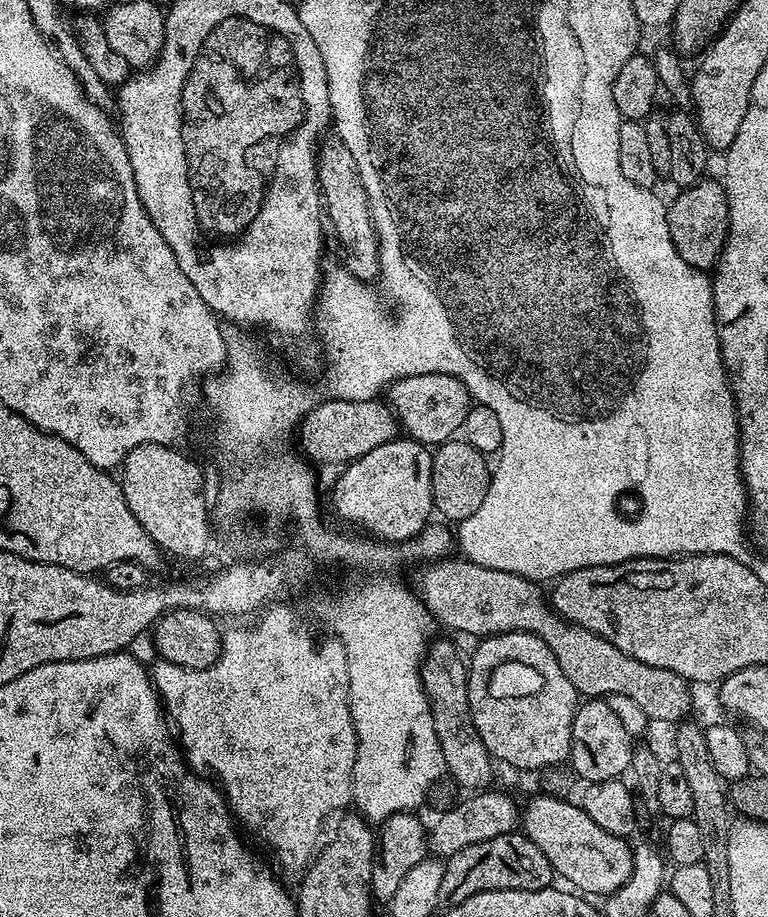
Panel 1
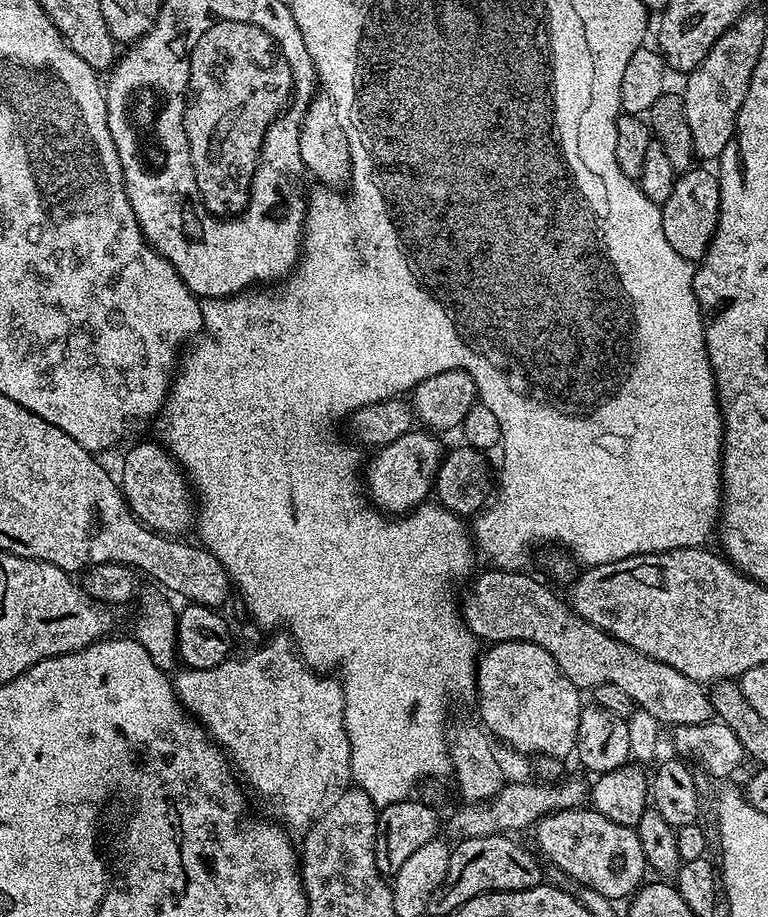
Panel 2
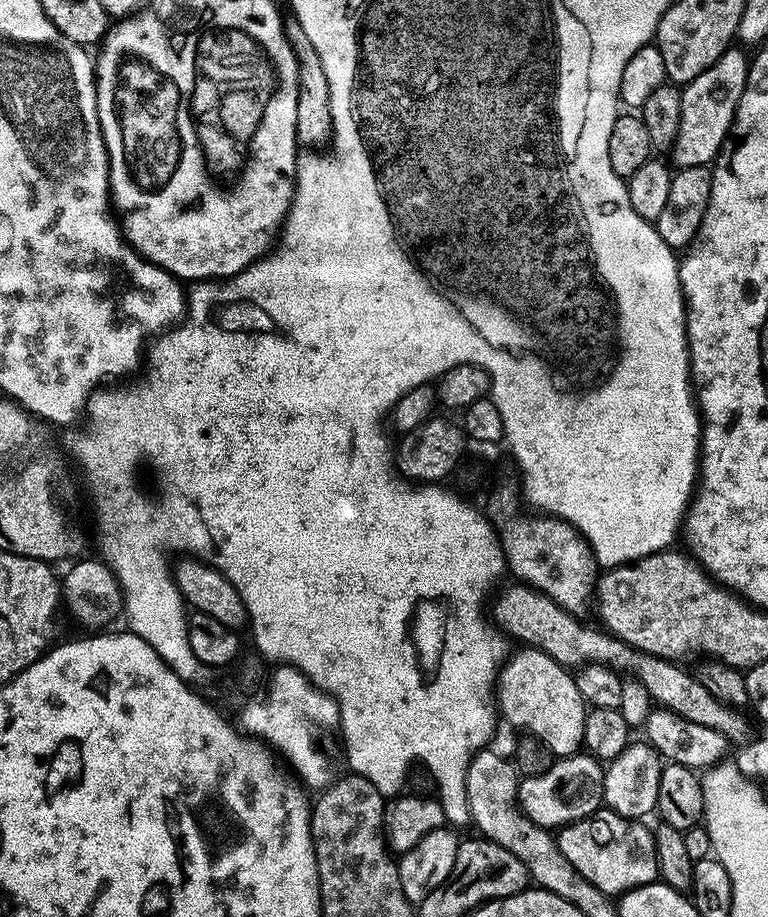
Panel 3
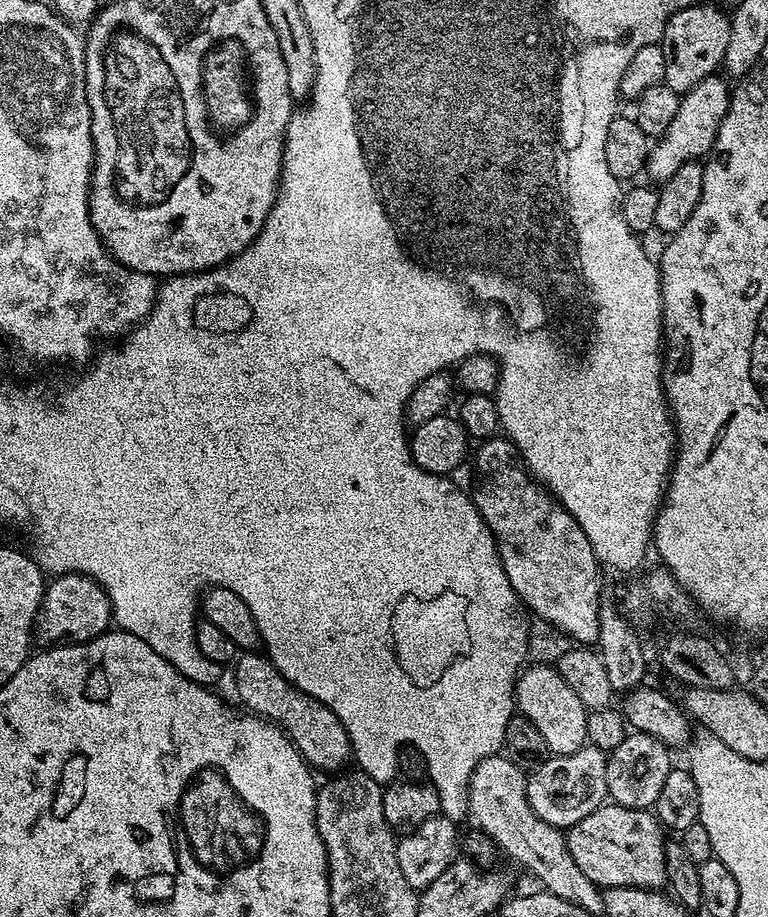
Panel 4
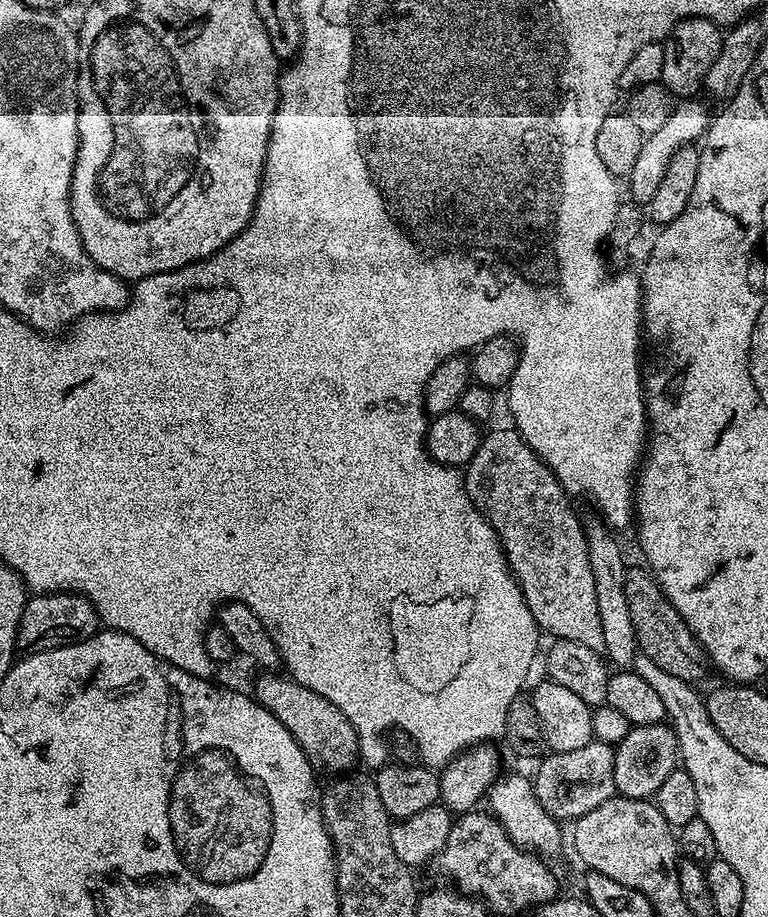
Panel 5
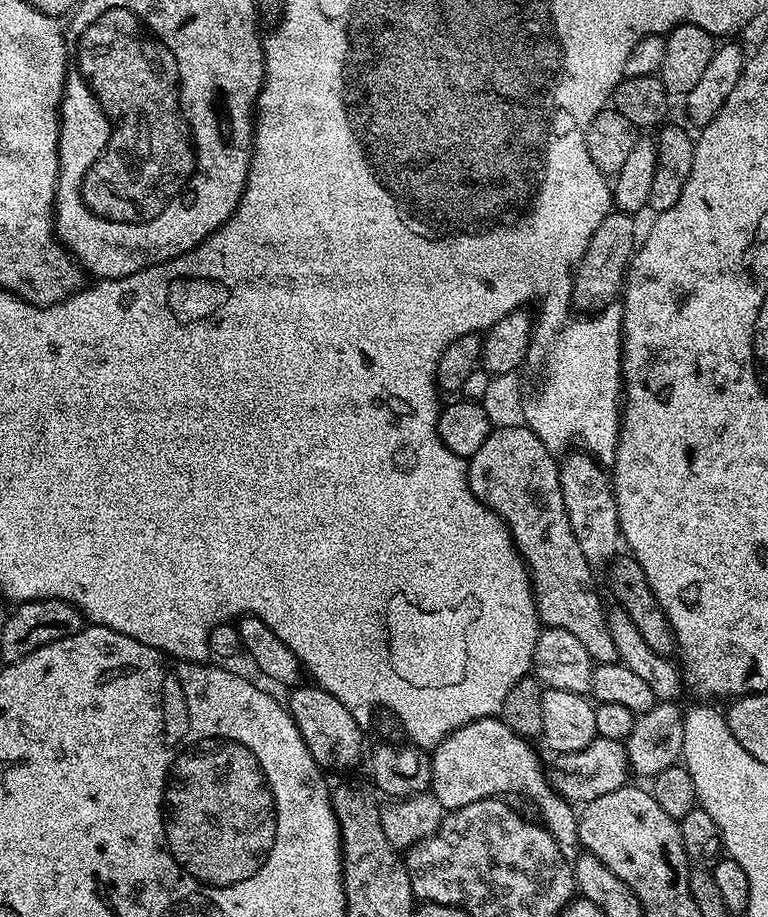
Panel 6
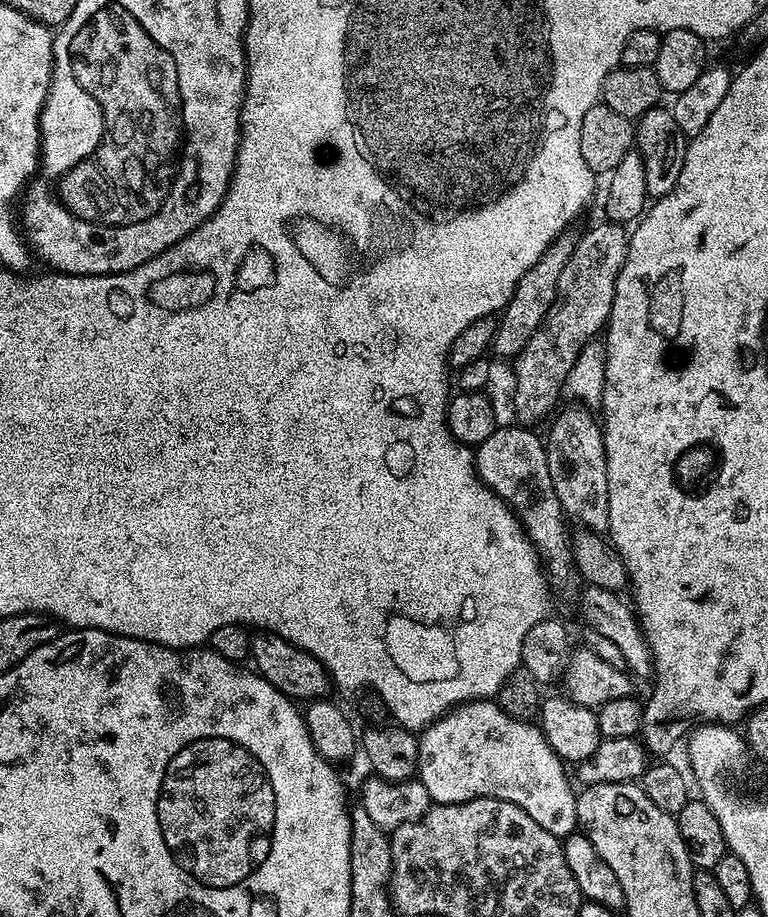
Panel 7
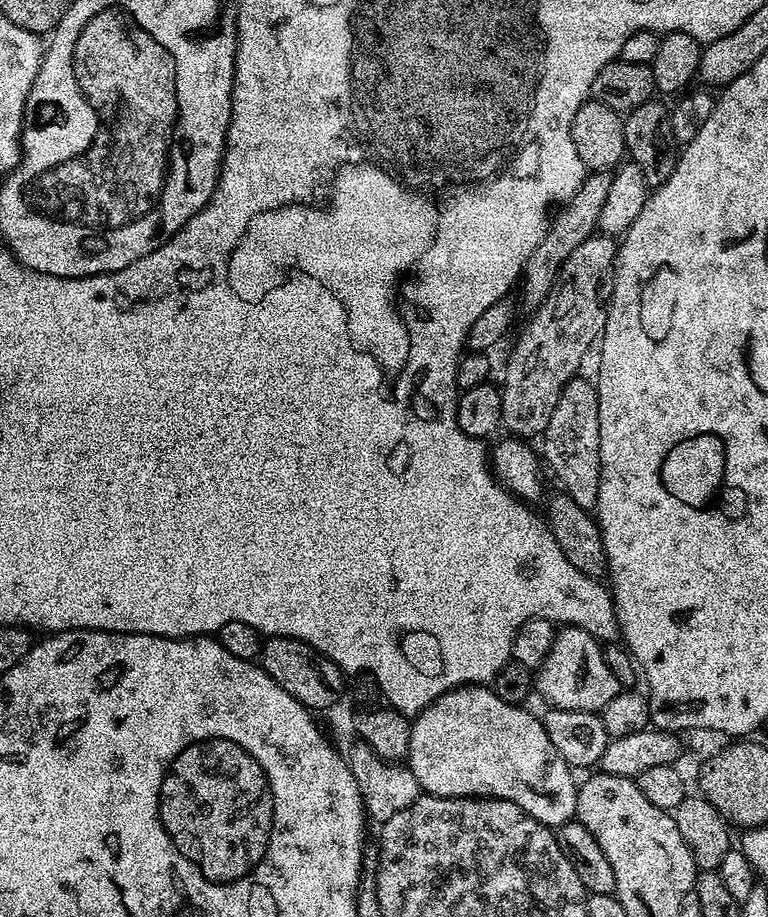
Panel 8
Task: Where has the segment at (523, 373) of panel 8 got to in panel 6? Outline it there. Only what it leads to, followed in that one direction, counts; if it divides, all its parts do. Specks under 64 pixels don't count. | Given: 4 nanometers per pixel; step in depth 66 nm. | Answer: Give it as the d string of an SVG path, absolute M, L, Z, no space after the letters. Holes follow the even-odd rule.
M613 210L606 218L602 218L602 226L598 226L598 230L594 230L582 258L576 263L572 277L572 298L577 309L599 310L621 295L628 266L638 244L638 232L636 236L636 224L632 220L635 219L629 213Z

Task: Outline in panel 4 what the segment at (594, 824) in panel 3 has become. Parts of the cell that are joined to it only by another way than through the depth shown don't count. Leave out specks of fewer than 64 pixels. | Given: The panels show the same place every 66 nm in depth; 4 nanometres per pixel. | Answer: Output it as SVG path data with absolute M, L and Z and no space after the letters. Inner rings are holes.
M606 802L598 810L586 814L582 822L567 829L568 849L578 862L578 870L590 878L596 887L605 888L650 888L660 890L667 885L666 878L666 832L651 811L643 808L627 808L621 804Z

